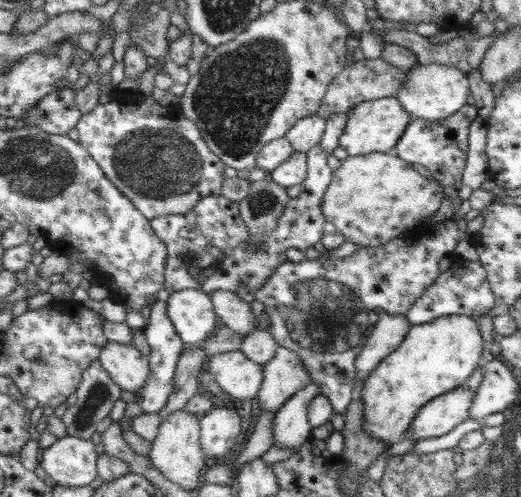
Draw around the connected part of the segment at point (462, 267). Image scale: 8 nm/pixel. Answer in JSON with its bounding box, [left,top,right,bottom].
[404,258,495,325]

